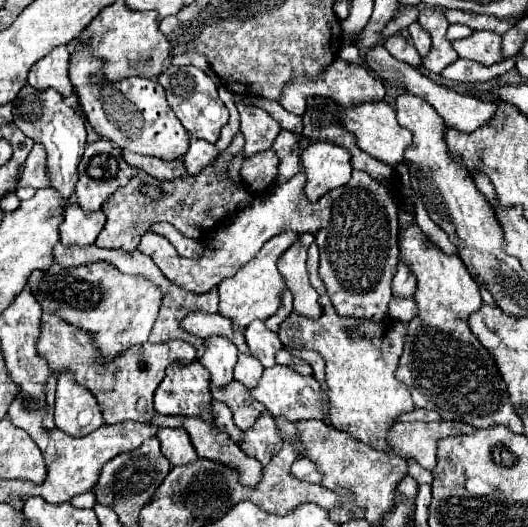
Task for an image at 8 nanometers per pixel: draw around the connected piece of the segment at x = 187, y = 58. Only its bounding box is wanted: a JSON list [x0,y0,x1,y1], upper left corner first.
[171,51,209,71]

